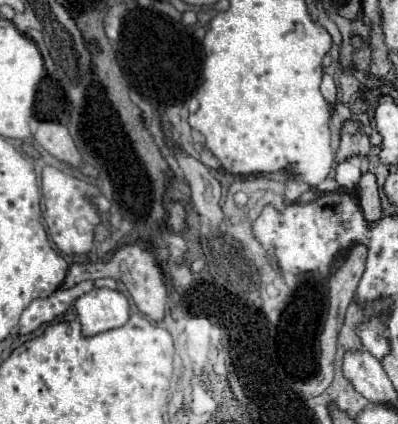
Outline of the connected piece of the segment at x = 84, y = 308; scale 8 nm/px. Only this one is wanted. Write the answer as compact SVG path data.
M92 288L88 294L80 296L74 306L84 336L118 328L126 324L130 314L128 298L122 292L110 288Z

